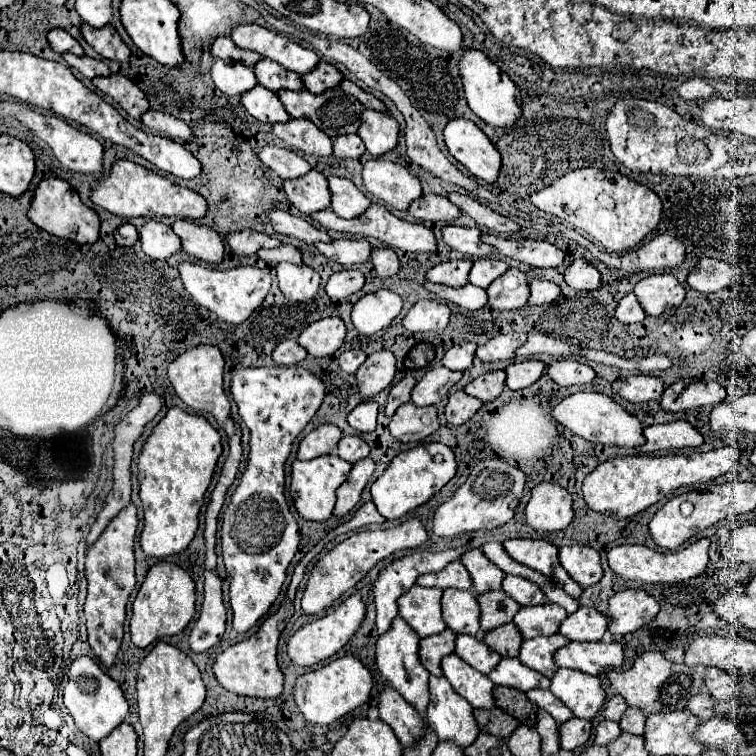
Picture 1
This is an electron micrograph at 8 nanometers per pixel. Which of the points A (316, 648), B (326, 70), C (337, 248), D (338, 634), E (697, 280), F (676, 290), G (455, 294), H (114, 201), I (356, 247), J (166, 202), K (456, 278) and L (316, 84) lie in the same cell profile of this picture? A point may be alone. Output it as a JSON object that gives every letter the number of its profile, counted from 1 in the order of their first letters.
{"A":1,"B":2,"C":3,"D":1,"E":4,"F":5,"G":6,"H":7,"I":3,"J":7,"K":8,"L":2}

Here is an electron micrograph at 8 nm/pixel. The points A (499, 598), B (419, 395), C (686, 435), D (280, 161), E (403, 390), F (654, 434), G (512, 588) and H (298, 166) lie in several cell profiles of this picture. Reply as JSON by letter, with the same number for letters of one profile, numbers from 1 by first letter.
{"A":1,"B":2,"C":3,"D":4,"E":5,"F":3,"G":6,"H":4}

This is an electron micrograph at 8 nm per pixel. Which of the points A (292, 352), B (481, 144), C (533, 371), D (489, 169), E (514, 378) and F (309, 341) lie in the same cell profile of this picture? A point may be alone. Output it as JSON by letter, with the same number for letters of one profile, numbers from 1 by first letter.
{"A":1,"B":2,"C":3,"D":2,"E":3,"F":4}

